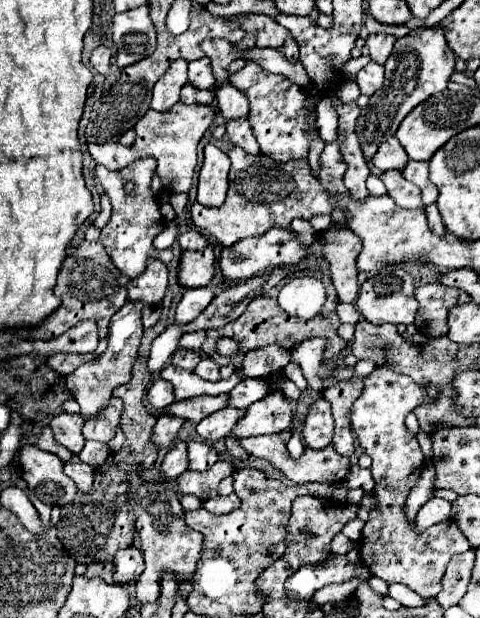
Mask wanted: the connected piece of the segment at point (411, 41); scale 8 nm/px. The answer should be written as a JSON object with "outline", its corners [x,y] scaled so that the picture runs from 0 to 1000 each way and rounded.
{"outline":[[[913,40],[871,44],[871,47],[858,47],[846,60],[825,63],[821,83],[800,105],[804,108],[800,141],[771,157],[767,173],[754,176],[742,196],[742,218],[750,225],[763,261],[775,257],[775,251],[788,241],[788,231],[800,228],[800,222],[813,222],[825,215],[833,196],[846,189],[850,180],[858,180],[871,167],[879,167],[896,154],[929,144],[938,121],[946,118],[946,99],[950,99],[950,89],[929,70],[925,47]]]}

